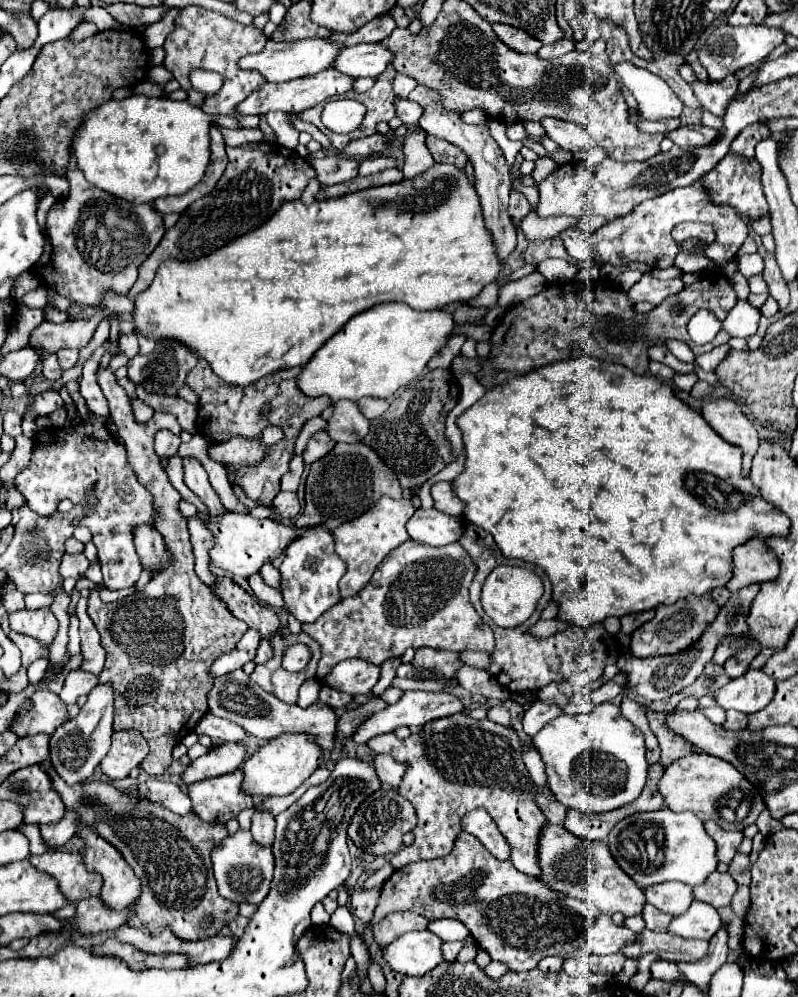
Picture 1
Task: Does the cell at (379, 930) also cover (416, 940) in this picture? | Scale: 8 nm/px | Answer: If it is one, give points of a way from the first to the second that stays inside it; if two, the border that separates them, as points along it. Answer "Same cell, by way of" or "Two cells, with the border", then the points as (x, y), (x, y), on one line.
Two cells, with the border (383, 948), (410, 931), (428, 928)

